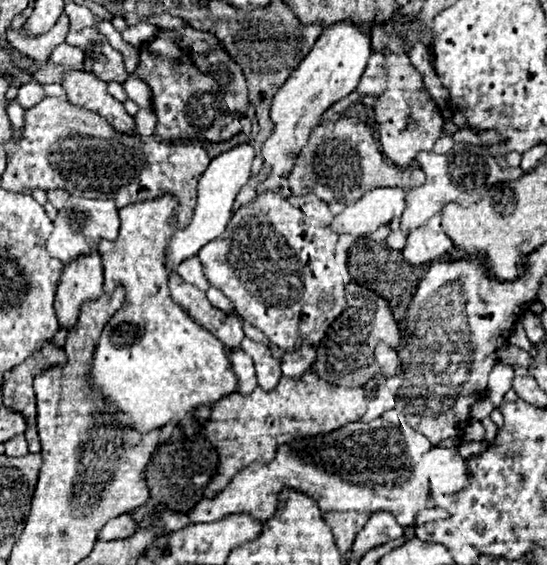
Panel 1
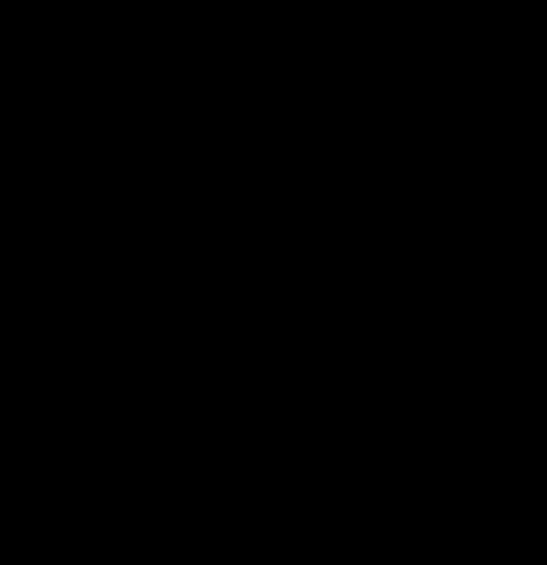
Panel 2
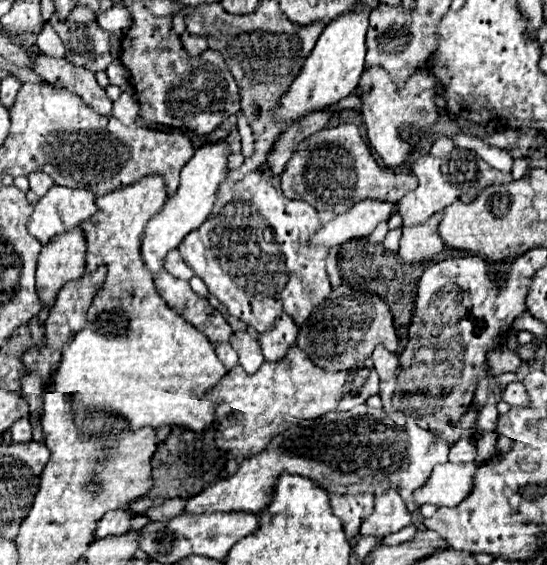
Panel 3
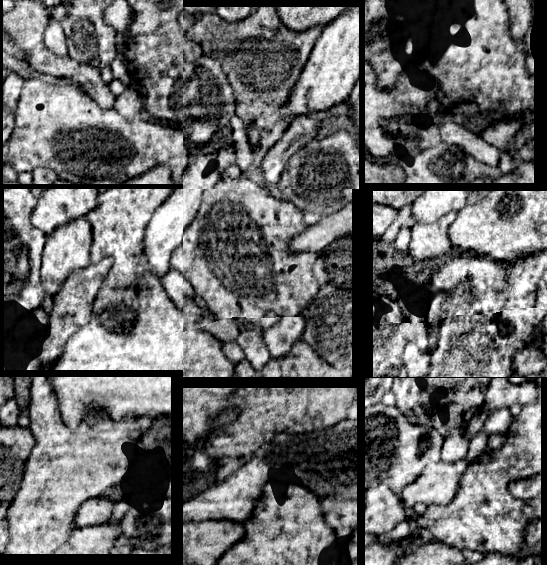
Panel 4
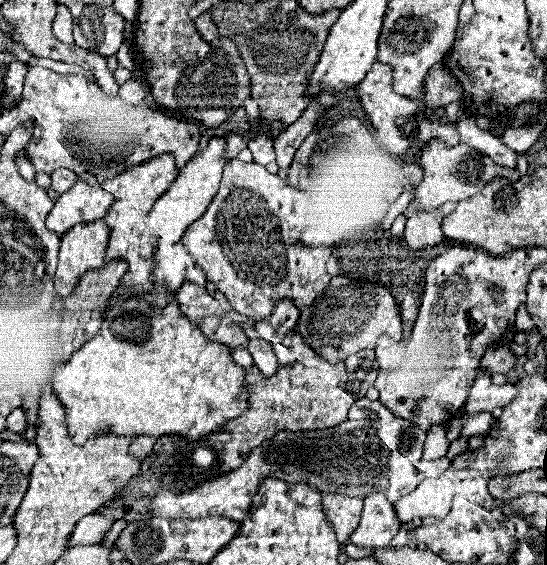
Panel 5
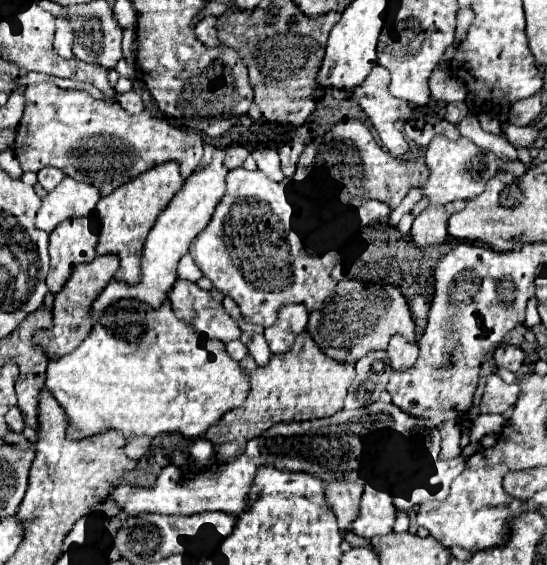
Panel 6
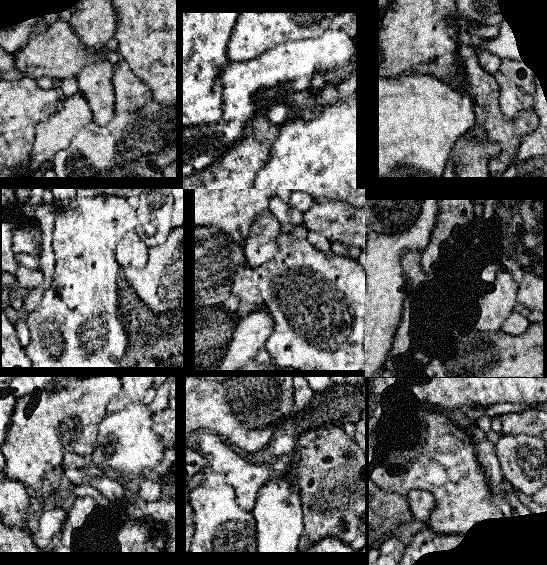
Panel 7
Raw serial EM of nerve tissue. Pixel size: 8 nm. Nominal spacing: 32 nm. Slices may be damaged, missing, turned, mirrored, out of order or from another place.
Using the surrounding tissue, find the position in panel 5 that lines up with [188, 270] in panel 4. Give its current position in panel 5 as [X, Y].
[203, 258]

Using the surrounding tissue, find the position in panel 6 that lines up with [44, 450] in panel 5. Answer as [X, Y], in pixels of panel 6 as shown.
[42, 451]

